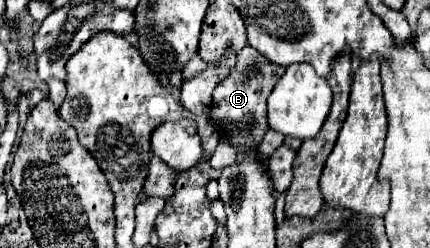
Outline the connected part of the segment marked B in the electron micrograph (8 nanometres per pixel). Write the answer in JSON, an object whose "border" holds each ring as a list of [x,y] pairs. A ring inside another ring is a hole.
{"border":[[[246,45],[242,51],[238,51],[236,67],[232,69],[232,73],[224,81],[220,81],[220,85],[216,85],[216,89],[214,89],[214,101],[212,101],[212,109],[210,109],[212,123],[222,131],[226,129],[226,123],[236,123],[240,127],[240,131],[236,133],[236,143],[240,143],[244,133],[248,133],[248,139],[254,145],[260,145],[262,137],[268,131],[266,99],[282,75],[284,75],[284,67],[272,65],[272,61],[268,61],[266,57],[260,57],[260,53],[256,53],[256,49]],[[244,69],[250,69],[248,79],[244,79],[244,75],[242,75]],[[248,123],[252,123],[252,125],[246,127]]]}

